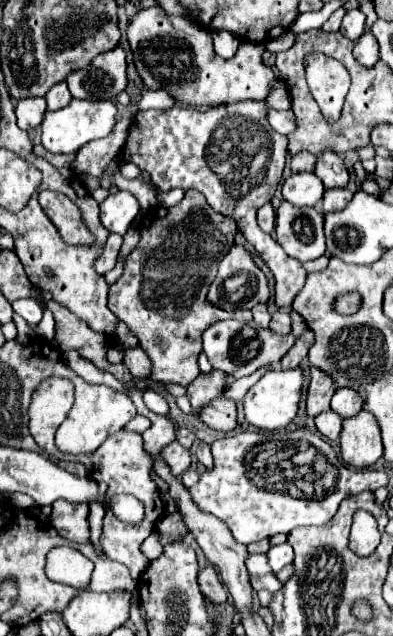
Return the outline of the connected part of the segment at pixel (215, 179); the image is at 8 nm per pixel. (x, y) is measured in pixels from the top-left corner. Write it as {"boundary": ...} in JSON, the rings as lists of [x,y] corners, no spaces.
{"boundary":[[[242,100],[236,104],[220,104],[212,106],[208,110],[194,110],[184,106],[174,106],[168,110],[146,110],[142,114],[136,114],[126,144],[120,152],[120,158],[124,162],[136,164],[140,170],[150,172],[152,182],[158,190],[170,190],[170,188],[196,188],[202,192],[208,200],[208,204],[218,210],[224,216],[230,216],[236,220],[238,228],[246,236],[248,244],[256,248],[256,252],[268,262],[274,280],[276,280],[276,304],[282,308],[290,308],[296,294],[304,286],[306,270],[298,260],[292,260],[280,246],[270,238],[270,234],[264,234],[256,224],[256,212],[260,206],[268,204],[276,192],[276,186],[282,180],[284,164],[286,164],[286,144],[288,138],[276,134],[268,124],[268,104],[266,100]]]}

